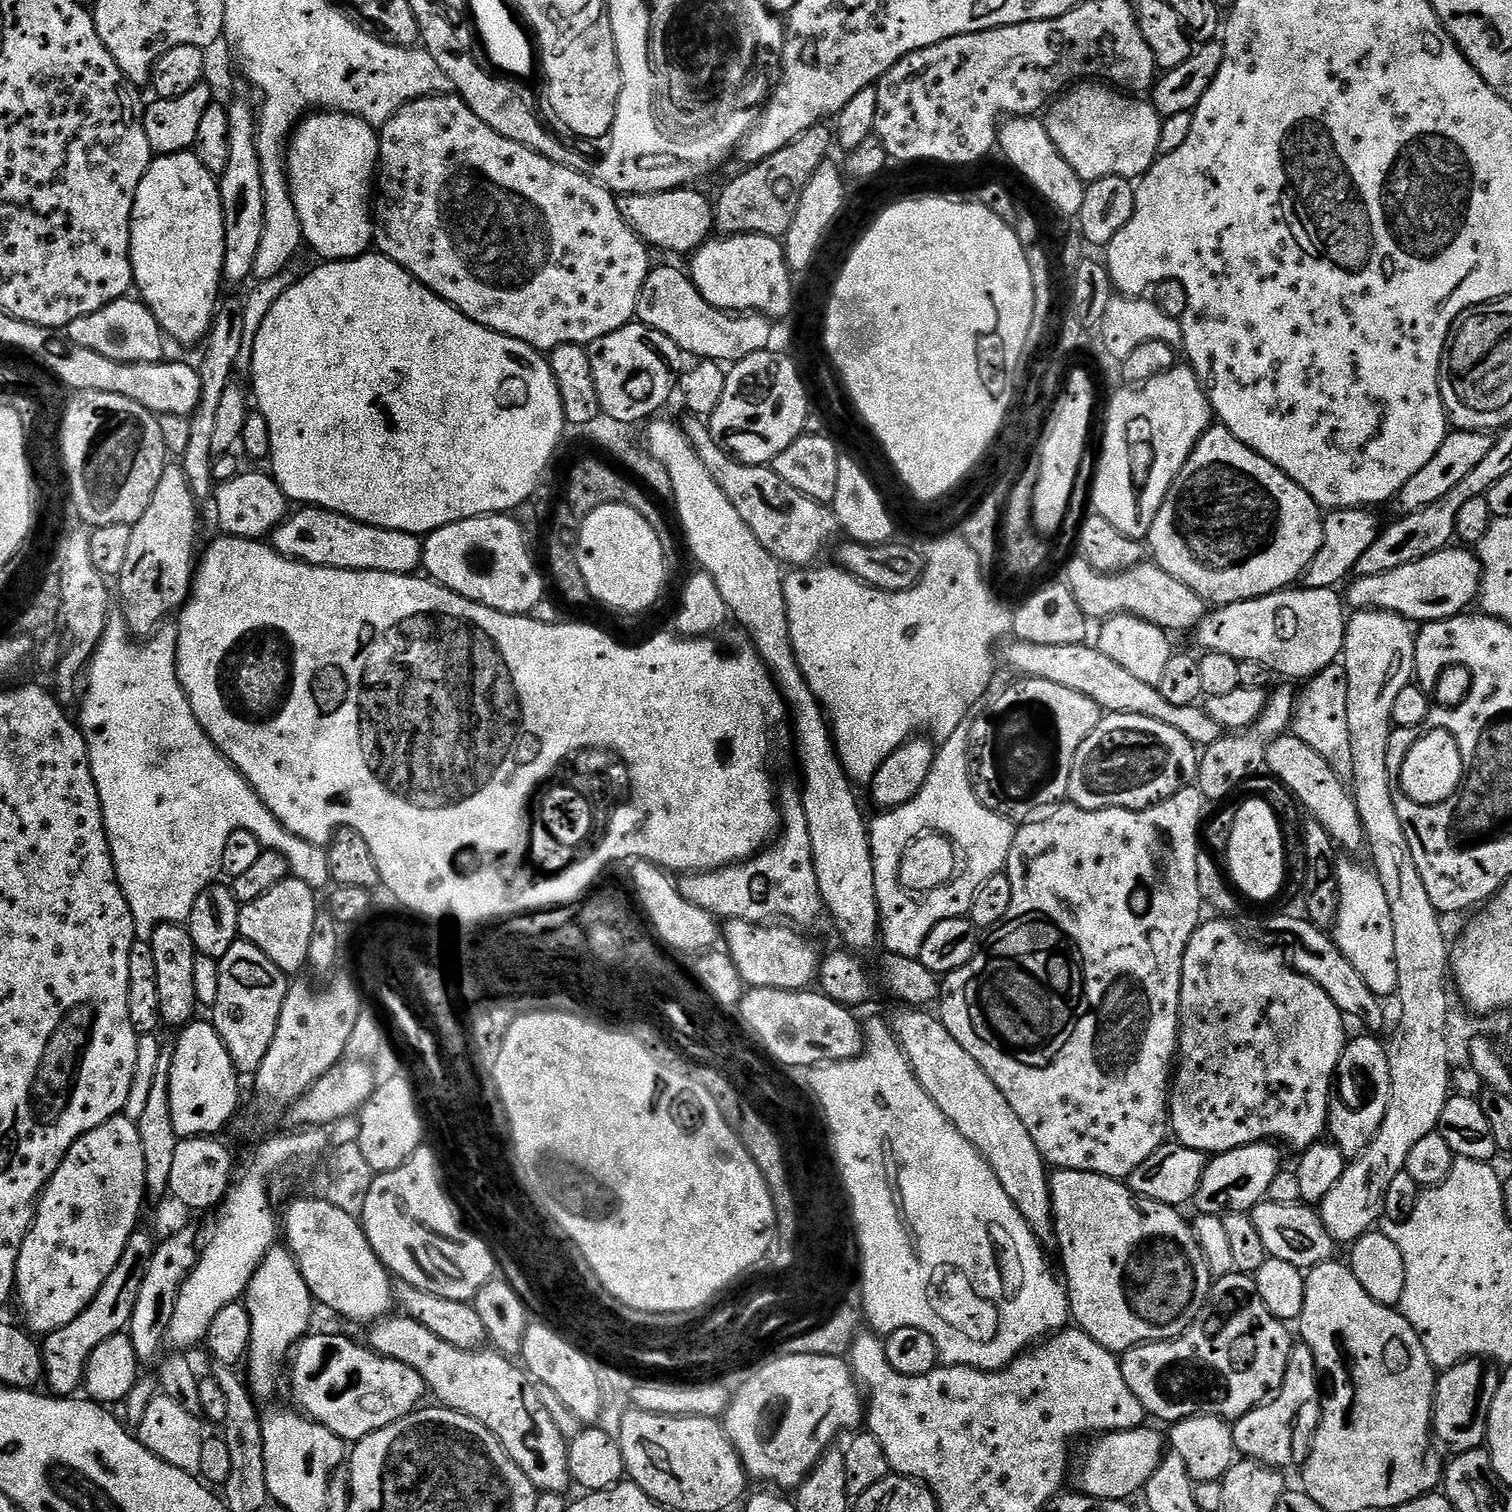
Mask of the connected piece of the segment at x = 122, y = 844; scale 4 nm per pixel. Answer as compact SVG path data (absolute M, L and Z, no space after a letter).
M113 615L102 634L96 653L92 655L88 662L86 687L83 689L82 699L79 701L79 708L78 723L80 731L84 733L88 743L90 770L102 806L104 829L108 835L108 845L112 851L112 861L118 878L118 886L132 911L132 917L136 923L137 940L151 941L154 930L158 926L184 924L190 918L198 894L202 894L206 889L217 883L218 877L221 875L222 850L226 850L226 841L229 840L230 834L234 834L234 830L242 830L243 828L250 830L250 834L254 834L254 838L258 838L258 842L262 842L264 849L282 854L288 863L289 873L295 879L306 882L306 886L323 890L324 887L327 886L328 888L332 884L327 851L321 845L311 844L302 838L298 838L294 833L286 831L282 822L278 818L274 818L274 814L264 805L262 798L258 798L256 791L244 781L243 774L216 749L214 742L210 742L206 730L202 730L202 726L198 726L198 718L194 718L194 710L190 710L190 702L182 690L180 679L176 673L176 637L171 631L161 630L147 642L137 642L132 633L129 632L128 623L124 620L123 615Z

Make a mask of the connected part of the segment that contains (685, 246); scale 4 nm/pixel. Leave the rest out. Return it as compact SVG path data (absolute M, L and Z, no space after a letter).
M685 186L669 192L630 193L617 195L618 214L638 234L638 238L649 249L661 248L664 252L673 252L676 256L687 257L698 251L713 235L716 213L711 199L707 200L695 187Z

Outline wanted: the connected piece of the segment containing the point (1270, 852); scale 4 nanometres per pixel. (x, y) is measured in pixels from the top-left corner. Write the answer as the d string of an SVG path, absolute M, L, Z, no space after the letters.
M1248 800L1235 809L1235 814L1234 826L1228 832L1227 875L1250 899L1272 900L1284 888L1284 832L1280 820L1264 800Z

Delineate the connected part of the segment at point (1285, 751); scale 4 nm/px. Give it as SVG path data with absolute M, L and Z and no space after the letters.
M1285 734L1276 737L1267 745L1264 762L1267 771L1272 771L1290 791L1296 792L1301 804L1310 812L1308 814L1322 824L1341 849L1365 847L1366 835L1355 795L1333 770L1330 762L1326 762L1322 754L1318 754L1318 750L1306 746L1306 742L1302 742L1302 738L1294 734Z

